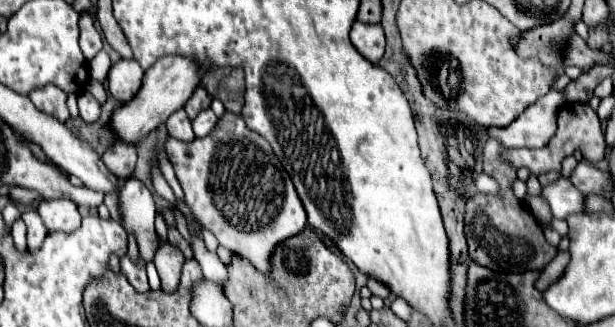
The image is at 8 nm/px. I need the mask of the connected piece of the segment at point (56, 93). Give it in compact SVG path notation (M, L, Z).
M45 85L41 89L33 89L29 93L29 99L33 101L33 105L37 109L41 109L43 113L59 119L61 123L65 123L69 119L69 109L67 109L67 95L65 91L61 91L55 85Z

